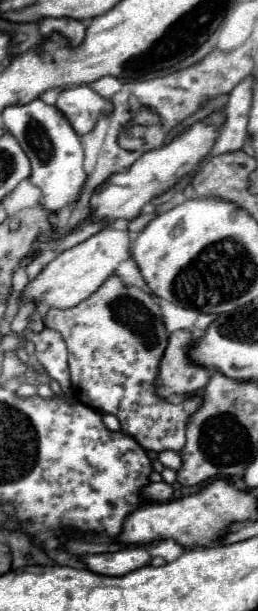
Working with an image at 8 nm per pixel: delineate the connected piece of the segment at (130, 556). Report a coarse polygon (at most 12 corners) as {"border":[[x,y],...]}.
{"border":[[145,547],[85,557],[87,569],[113,577],[149,565]]}

